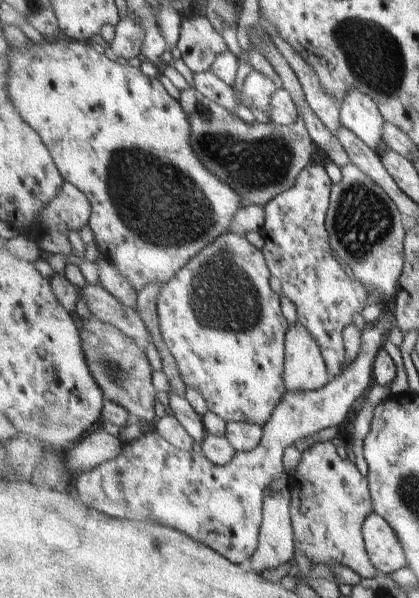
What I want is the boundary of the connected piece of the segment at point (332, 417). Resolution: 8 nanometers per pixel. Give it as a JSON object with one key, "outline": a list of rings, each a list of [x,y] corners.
{"outline":[[[369,326],[362,332],[359,356],[337,378],[316,391],[287,391],[264,426],[262,443],[249,452],[238,452],[225,466],[212,464],[204,454],[177,448],[157,431],[127,443],[112,461],[80,473],[74,480],[81,500],[102,513],[122,519],[148,520],[181,531],[215,549],[233,564],[251,560],[258,550],[267,486],[285,475],[286,450],[297,440],[343,424],[354,413],[353,404],[371,384],[374,360],[387,328]]]}

